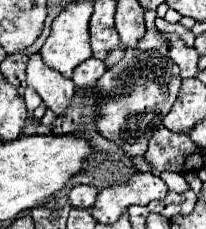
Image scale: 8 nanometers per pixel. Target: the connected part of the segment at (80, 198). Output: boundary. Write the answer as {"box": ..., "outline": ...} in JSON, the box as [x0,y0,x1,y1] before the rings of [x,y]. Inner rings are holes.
{"box":[69,185,97,209],"outline":[[[75,185],[69,191],[69,201],[73,203],[73,207],[83,207],[83,209],[91,209],[97,197],[97,189],[93,185]]]}

